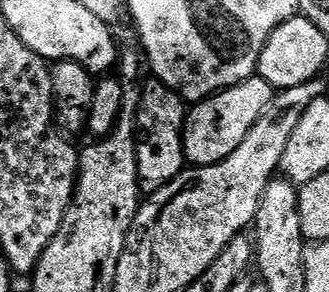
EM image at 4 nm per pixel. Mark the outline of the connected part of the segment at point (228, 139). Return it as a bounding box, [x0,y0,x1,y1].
[183,74,276,166]

